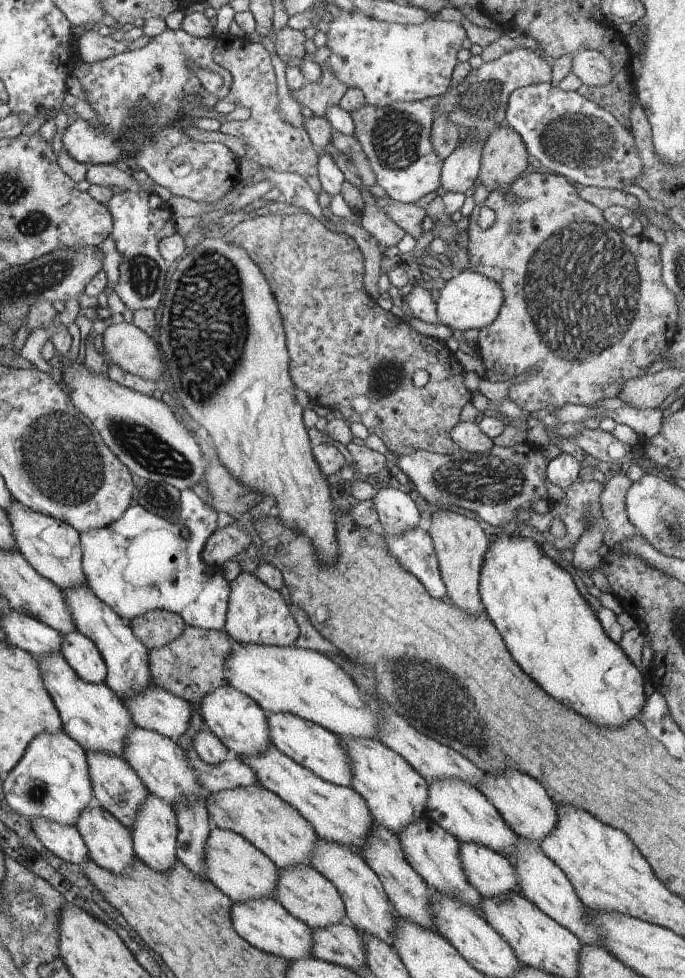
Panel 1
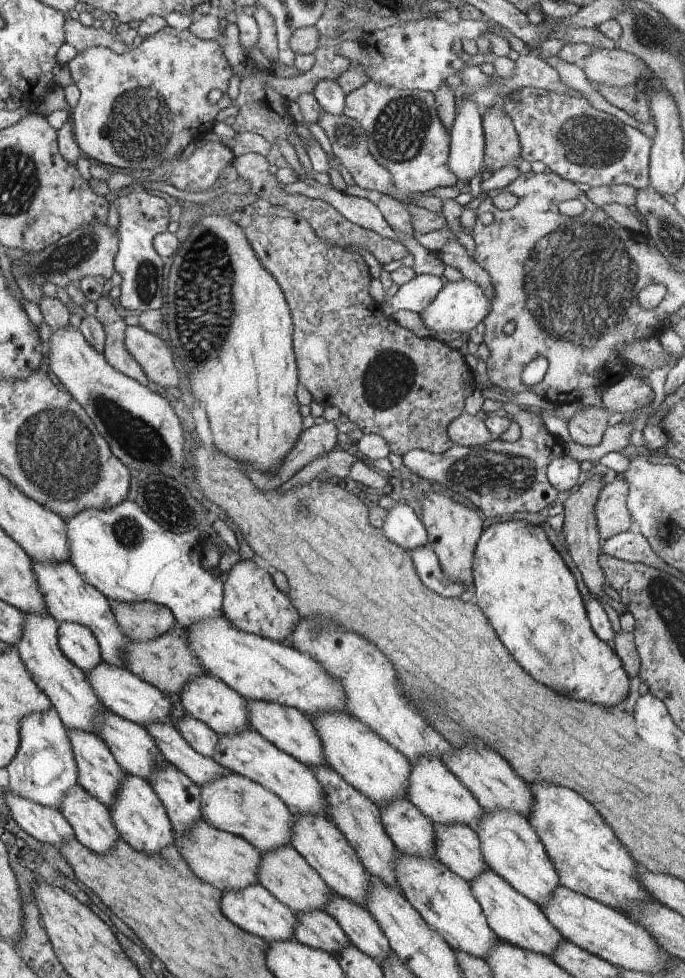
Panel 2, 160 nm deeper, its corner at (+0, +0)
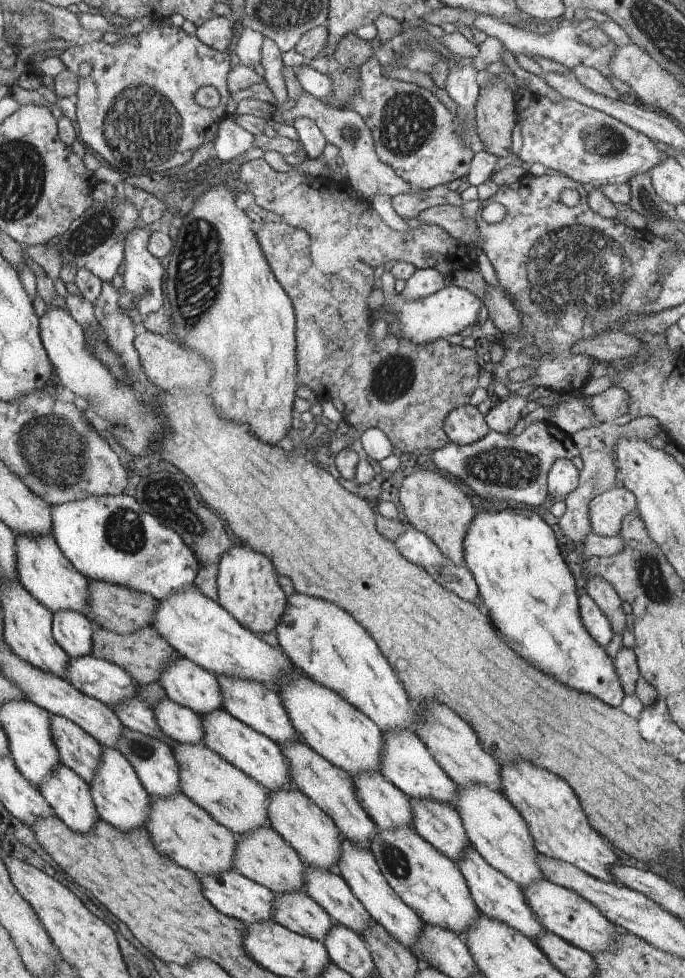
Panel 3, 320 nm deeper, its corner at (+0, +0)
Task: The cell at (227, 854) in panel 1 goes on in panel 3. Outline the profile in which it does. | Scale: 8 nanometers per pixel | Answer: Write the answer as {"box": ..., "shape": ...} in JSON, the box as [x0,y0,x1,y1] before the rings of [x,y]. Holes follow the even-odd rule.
{"box":[145,793,238,879],"shape":[[[176,793],[167,797],[152,799],[150,815],[145,829],[151,834],[152,842],[158,852],[183,865],[200,879],[204,876],[223,875],[234,868],[238,840],[231,829],[215,819],[209,812],[200,808],[191,797]]]}

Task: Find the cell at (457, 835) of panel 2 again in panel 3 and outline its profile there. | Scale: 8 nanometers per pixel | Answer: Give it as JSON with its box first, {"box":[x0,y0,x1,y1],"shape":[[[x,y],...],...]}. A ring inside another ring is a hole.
{"box":[409,798,471,862],"shape":[[[409,798],[409,803],[415,831],[450,860],[457,862],[471,843],[454,806],[424,798]]]}

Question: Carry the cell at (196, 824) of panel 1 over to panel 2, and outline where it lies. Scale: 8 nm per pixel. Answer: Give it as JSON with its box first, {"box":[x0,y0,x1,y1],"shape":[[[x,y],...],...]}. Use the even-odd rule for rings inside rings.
{"box":[150,761,202,836],"shape":[[[164,761],[152,772],[150,784],[162,798],[175,834],[186,836],[196,820],[202,820],[200,788],[172,763]]]}

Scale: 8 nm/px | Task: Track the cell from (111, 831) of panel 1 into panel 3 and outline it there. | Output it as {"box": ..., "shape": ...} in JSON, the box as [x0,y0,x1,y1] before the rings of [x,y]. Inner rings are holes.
{"box":[39,762,100,834],"shape":[[[60,762],[58,768],[48,778],[44,779],[39,786],[39,791],[47,799],[47,803],[55,810],[55,815],[64,821],[74,832],[80,834],[88,833],[94,828],[95,824],[100,820],[99,812],[95,807],[90,784]]]}

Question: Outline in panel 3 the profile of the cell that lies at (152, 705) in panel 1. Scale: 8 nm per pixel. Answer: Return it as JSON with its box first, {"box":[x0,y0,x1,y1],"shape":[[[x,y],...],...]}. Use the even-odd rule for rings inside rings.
{"box":[66,654,139,708],"shape":[[[92,654],[69,658],[66,680],[86,696],[110,708],[136,698],[139,686],[120,665]]]}

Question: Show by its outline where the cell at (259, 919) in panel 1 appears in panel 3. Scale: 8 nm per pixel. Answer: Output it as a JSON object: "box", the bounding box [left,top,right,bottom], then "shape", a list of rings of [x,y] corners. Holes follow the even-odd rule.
{"box":[200,868,275,925],"shape":[[[234,868],[230,872],[224,872],[223,875],[204,876],[200,879],[203,882],[203,894],[220,912],[226,916],[232,916],[236,920],[243,921],[246,925],[255,922],[264,922],[272,920],[272,912],[275,907],[275,894],[271,889],[258,884],[243,873],[239,873]]]}

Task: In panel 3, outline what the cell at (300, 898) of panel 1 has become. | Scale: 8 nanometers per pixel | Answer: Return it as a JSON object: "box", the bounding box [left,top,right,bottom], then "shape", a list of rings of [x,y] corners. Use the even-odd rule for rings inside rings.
{"box":[234,824,306,896],"shape":[[[270,824],[262,825],[247,833],[236,835],[238,850],[234,869],[245,877],[271,889],[275,896],[304,892],[304,872],[306,863],[300,855],[274,830]]]}

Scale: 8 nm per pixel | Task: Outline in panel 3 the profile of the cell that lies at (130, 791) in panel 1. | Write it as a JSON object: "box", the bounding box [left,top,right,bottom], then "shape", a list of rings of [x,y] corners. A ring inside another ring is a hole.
{"box":[52,715,104,784],"shape":[[[62,715],[52,716],[52,738],[61,762],[79,773],[88,784],[94,782],[104,748],[93,736]]]}

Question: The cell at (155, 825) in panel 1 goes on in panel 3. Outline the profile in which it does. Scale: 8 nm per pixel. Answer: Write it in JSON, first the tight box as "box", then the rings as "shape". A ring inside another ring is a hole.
{"box":[90,746,152,831],"shape":[[[102,746],[102,762],[94,782],[90,784],[95,807],[100,818],[115,825],[121,831],[135,831],[140,827],[145,828],[147,816],[152,808],[152,798],[144,788],[135,767],[116,747]]]}

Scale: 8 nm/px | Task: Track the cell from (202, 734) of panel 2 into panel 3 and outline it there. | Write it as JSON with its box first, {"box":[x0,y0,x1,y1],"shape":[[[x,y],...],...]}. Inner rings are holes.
{"box":[151,696,206,743],"shape":[[[167,696],[160,699],[156,707],[151,708],[156,716],[156,720],[158,720],[159,728],[176,743],[203,743],[204,738],[206,738],[206,732],[204,732],[202,720],[200,715],[191,708],[178,704]]]}

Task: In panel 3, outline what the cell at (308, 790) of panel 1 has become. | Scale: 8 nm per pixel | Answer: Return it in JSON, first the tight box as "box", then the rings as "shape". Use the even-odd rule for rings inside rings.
{"box":[200,708,293,791],"shape":[[[224,708],[202,713],[200,718],[206,732],[203,743],[208,745],[208,748],[219,753],[224,760],[236,765],[236,768],[242,772],[248,773],[248,776],[264,786],[267,791],[293,788],[287,758],[275,741],[270,740],[255,728],[240,722]]]}

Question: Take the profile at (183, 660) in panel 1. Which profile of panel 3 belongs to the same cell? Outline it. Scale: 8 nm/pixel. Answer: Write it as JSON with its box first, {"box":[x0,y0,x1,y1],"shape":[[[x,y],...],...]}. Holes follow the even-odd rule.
{"box":[91,625,180,686],"shape":[[[94,625],[91,654],[120,665],[120,668],[126,670],[138,686],[158,682],[162,678],[162,670],[168,664],[168,660],[180,656],[179,652],[176,652],[176,649],[172,648],[168,640],[160,636],[158,630],[152,627],[152,625],[142,627],[140,630],[127,635],[121,635],[120,633]]]}

